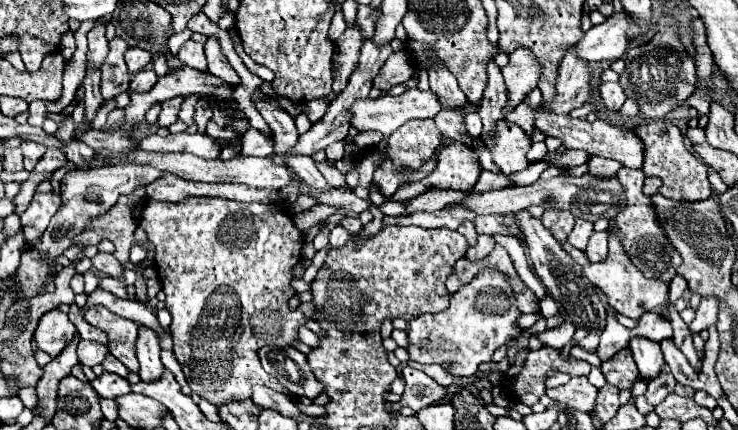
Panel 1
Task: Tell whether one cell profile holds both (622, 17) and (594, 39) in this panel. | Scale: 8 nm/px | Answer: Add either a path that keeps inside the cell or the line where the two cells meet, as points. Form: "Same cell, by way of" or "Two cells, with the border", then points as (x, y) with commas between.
Same cell, by way of (607, 25)

